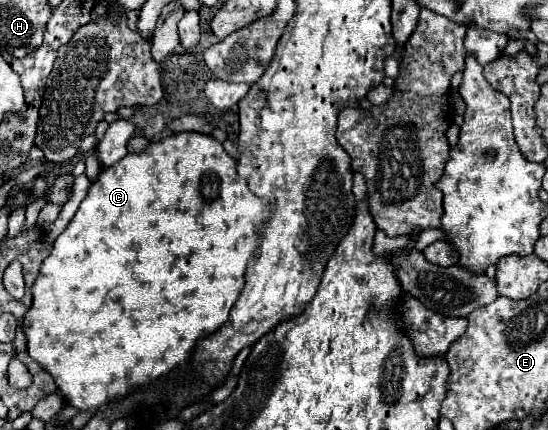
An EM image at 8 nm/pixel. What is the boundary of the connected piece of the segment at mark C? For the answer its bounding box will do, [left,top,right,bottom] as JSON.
[23,133,269,411]

